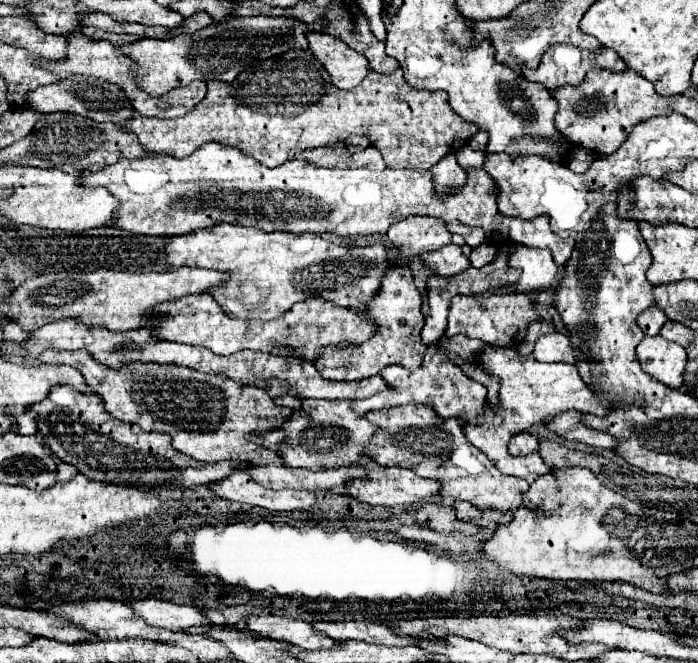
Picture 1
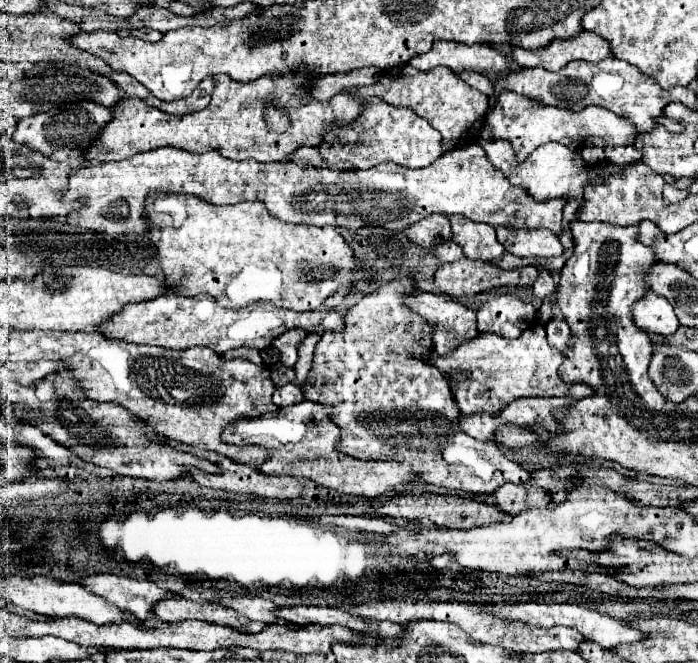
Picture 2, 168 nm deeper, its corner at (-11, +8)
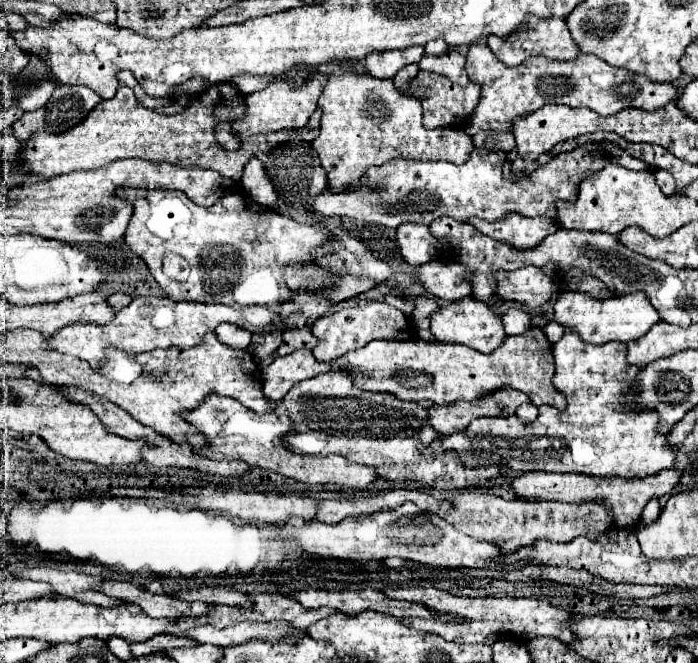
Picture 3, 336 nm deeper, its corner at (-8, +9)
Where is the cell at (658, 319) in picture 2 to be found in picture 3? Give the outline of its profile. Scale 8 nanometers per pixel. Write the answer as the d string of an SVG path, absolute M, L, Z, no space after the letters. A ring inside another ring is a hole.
M562 292L554 304L556 322L562 324L566 330L578 332L578 336L588 344L606 344L606 342L630 342L644 336L660 316L648 298L642 292L626 294L626 296L608 296L608 298L594 298L586 292Z

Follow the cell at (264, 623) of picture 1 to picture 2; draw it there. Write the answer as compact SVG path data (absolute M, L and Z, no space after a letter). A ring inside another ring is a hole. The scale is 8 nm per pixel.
M227 597L227 599L221 599L223 605L239 611L241 615L245 615L247 619L251 621L263 621L263 623L285 623L281 621L275 611L277 607L267 601L267 599L261 599L261 597Z

